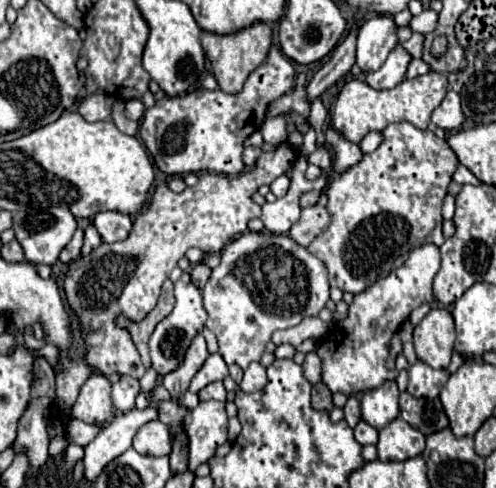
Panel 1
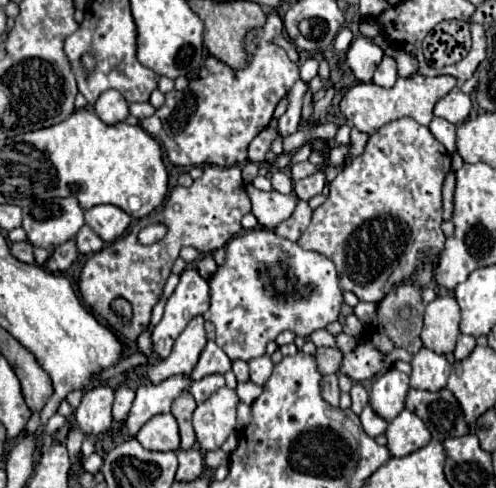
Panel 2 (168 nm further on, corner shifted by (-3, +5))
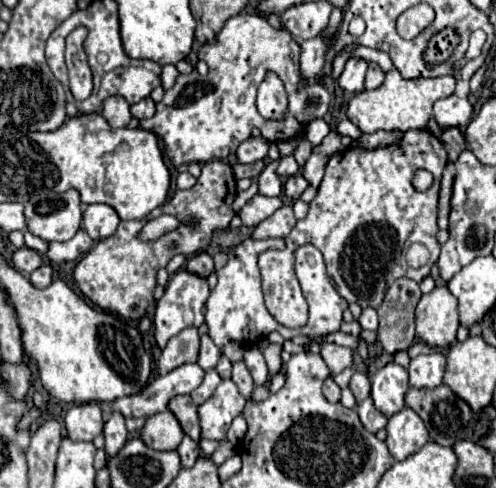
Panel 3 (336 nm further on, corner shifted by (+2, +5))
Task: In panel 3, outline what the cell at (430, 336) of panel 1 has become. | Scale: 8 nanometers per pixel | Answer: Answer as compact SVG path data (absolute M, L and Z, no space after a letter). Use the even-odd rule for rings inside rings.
M446 286L422 294L416 306L416 336L432 348L446 350L456 342L458 302Z

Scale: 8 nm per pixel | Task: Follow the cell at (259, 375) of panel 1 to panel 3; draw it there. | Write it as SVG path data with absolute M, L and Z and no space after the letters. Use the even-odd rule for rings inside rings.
M248 348L244 352L244 362L246 362L246 366L254 378L254 384L262 386L268 380L268 368L266 368L266 362L264 362L260 348Z

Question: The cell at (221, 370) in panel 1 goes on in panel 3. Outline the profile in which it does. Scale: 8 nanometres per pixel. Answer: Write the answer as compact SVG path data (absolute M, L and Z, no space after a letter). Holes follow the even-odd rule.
M202 336L200 338L200 356L198 356L198 364L204 368L204 370L212 370L216 366L220 358L220 348L212 342L210 336Z

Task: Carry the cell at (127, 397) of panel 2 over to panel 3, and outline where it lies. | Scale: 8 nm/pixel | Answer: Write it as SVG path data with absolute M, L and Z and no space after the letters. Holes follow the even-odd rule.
M114 414L104 426L104 436L106 436L106 452L112 458L114 454L120 452L120 448L128 440L128 430L124 426L124 416Z

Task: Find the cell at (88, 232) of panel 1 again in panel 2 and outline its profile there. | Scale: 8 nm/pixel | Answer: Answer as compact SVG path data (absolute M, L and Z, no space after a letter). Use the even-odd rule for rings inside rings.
M87 224L77 232L75 242L77 242L77 248L81 254L95 254L97 250L103 248L103 240Z

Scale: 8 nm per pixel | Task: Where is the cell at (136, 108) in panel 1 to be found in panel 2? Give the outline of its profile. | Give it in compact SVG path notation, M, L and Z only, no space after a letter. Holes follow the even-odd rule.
M133 102L133 104L129 104L129 112L131 112L137 120L143 120L143 118L149 118L149 116L155 112L155 108L153 108L149 102L143 102L143 104Z

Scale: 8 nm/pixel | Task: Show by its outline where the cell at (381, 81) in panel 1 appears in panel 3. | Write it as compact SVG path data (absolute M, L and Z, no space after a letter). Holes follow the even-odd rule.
M368 64L366 72L366 90L374 90L384 82L384 72L380 70L378 64Z

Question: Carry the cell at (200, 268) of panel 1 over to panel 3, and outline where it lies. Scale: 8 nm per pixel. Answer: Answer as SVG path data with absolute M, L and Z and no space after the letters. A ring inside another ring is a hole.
M198 252L194 256L190 256L186 260L186 270L188 272L194 272L194 274L200 274L200 276L208 276L210 272L214 272L214 260L212 260L212 254L210 252Z

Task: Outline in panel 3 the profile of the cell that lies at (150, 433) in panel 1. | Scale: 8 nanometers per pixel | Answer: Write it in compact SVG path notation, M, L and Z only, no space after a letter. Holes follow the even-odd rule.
M164 410L146 420L140 430L140 438L154 450L176 450L184 438L184 432L178 418L170 410Z

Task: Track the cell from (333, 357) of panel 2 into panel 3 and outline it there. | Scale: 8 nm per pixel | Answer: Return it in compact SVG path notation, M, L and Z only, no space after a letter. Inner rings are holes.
M324 344L322 346L322 358L328 364L332 374L342 372L344 368L350 368L354 364L354 352L346 346L338 346L338 344Z

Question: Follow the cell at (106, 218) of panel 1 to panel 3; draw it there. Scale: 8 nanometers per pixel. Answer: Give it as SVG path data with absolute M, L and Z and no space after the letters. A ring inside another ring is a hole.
M88 204L84 206L84 218L82 228L88 232L92 240L104 240L116 232L116 226L120 224L120 218L116 210L104 204Z

